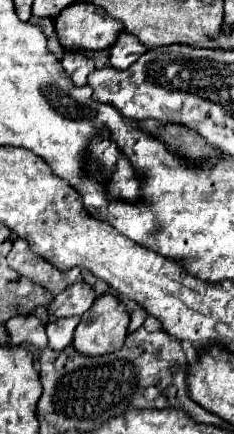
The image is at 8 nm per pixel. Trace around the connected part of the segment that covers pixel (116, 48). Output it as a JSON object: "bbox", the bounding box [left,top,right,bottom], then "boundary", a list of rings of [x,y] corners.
{"bbox":[109,33,147,71],"boundary":[[[119,33],[117,41],[109,47],[109,63],[111,63],[111,67],[123,71],[123,69],[127,69],[131,63],[135,63],[137,57],[139,57],[141,53],[145,53],[145,49],[147,49],[147,47],[141,45],[141,43],[137,41],[137,37],[133,37],[133,35],[129,35],[129,33]]]}

